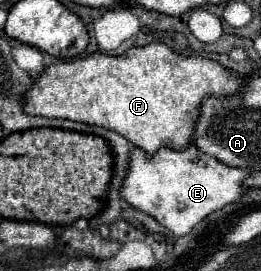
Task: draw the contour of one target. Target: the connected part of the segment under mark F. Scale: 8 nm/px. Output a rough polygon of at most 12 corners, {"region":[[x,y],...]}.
{"region":[[167,44],[45,66],[23,112],[191,144],[243,80]]}

